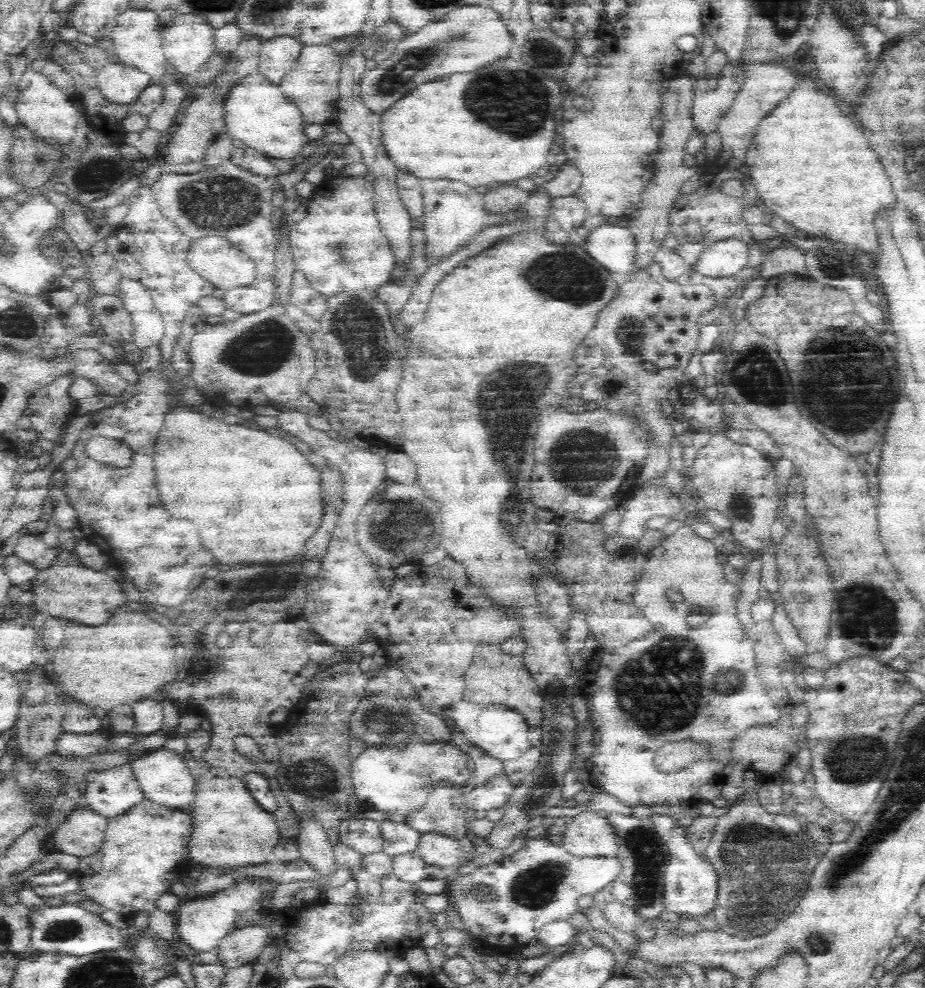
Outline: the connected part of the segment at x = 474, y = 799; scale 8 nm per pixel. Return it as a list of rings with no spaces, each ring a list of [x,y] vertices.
[[[506,774],[476,787],[465,795],[465,802],[469,809],[481,813],[503,809],[515,790],[515,785],[510,782]]]

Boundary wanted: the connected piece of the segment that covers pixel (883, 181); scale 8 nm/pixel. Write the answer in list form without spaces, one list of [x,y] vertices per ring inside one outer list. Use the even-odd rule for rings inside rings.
[[[802,78],[798,80],[796,88],[792,90],[792,94],[782,100],[776,105],[776,108],[768,114],[768,118],[764,118],[764,122],[760,124],[758,128],[758,134],[754,136],[752,144],[748,147],[748,152],[746,152],[746,166],[748,166],[748,172],[750,172],[749,177],[751,178],[751,183],[756,187],[756,192],[759,196],[760,205],[765,209],[766,212],[774,212],[772,214],[775,216],[778,214],[779,217],[784,218],[791,227],[796,227],[796,230],[802,230],[810,236],[828,236],[836,242],[842,242],[842,244],[848,244],[856,249],[857,252],[862,254],[878,254],[878,236],[876,236],[876,230],[874,230],[874,214],[876,210],[880,210],[880,206],[884,206],[884,202],[892,202],[894,194],[892,194],[892,188],[890,188],[890,180],[888,176],[884,174],[884,168],[880,166],[878,158],[874,156],[875,152],[870,148],[870,143],[866,140],[866,135],[864,135],[864,127],[860,124],[856,124],[852,118],[844,116],[838,108],[838,104],[832,100],[832,96],[816,90],[814,82],[808,80],[808,78]]]

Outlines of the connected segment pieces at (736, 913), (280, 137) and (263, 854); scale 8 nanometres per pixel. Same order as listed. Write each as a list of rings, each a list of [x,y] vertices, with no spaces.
[[[756,793],[742,796],[725,815],[717,817],[710,842],[704,854],[719,872],[718,898],[715,920],[719,929],[738,938],[752,938],[766,934],[778,926],[792,912],[804,896],[816,866],[818,848],[800,834],[783,831],[776,826],[774,815],[767,812],[758,801]]]
[[[258,72],[246,76],[228,92],[224,114],[225,126],[232,138],[270,159],[292,160],[302,154],[304,146],[310,141],[306,135],[307,124],[300,107],[284,96],[279,86],[274,86]]]
[[[207,776],[197,785],[192,803],[194,828],[188,852],[204,868],[230,871],[265,864],[272,858],[280,833],[273,814],[265,812],[248,793],[243,780]]]

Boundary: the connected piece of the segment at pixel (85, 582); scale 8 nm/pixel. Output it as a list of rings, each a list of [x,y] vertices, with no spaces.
[[[63,550],[52,561],[50,567],[37,572],[31,592],[31,604],[37,612],[56,618],[76,620],[86,626],[100,626],[108,622],[118,608],[128,604],[124,590],[114,578],[110,578],[106,572],[92,570],[92,567],[84,565],[78,553]]]

